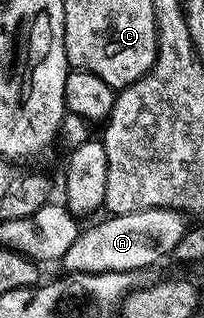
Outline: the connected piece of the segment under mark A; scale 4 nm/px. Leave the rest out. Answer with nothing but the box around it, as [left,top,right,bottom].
[59,207,187,273]

